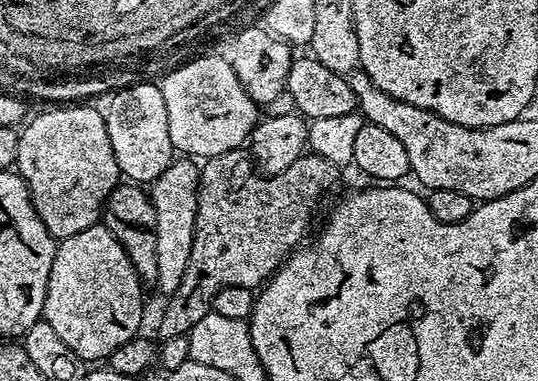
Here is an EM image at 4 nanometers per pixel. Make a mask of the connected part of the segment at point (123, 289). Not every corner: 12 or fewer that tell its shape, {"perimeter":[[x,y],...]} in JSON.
{"perimeter":[[98,224],[57,242],[43,320],[86,364],[138,337],[145,298]]}

